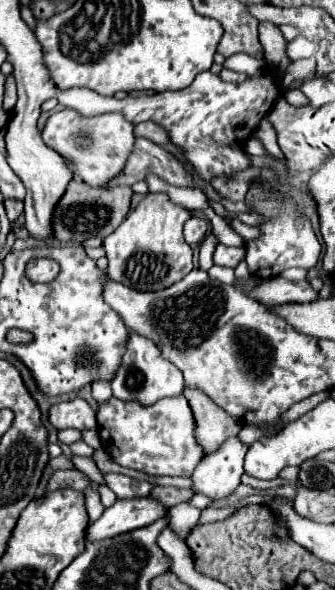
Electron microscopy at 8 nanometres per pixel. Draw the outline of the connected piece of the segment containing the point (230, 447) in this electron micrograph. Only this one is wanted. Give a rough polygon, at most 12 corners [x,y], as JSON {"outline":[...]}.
{"outline":[[224,440],[192,474],[194,490],[224,502],[240,484],[248,446]]}

